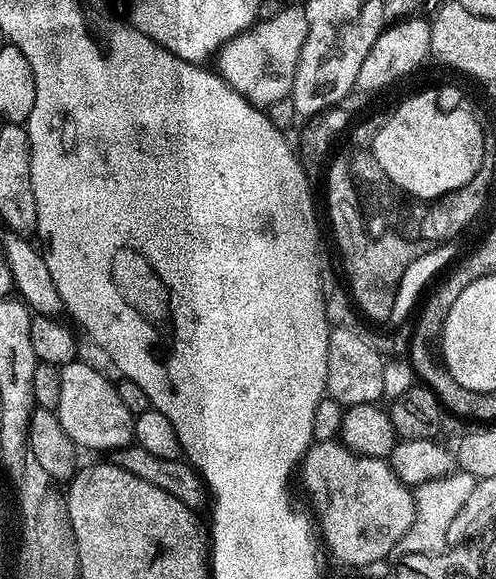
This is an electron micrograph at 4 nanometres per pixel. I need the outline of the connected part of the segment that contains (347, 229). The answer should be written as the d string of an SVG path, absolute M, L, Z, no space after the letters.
M332 169L328 174L330 191L327 219L337 219L337 223L331 228L331 234L337 238L337 247L341 250L342 261L345 262L349 291L353 294L358 309L367 318L388 321L395 305L399 281L409 264L416 258L423 257L427 250L425 243L409 247L409 243L401 243L401 239L381 239L381 243L365 239L365 235L361 235L361 227L357 227L357 215L353 215L353 207L349 205L349 199L345 199L345 189L349 187L345 174L339 169Z

